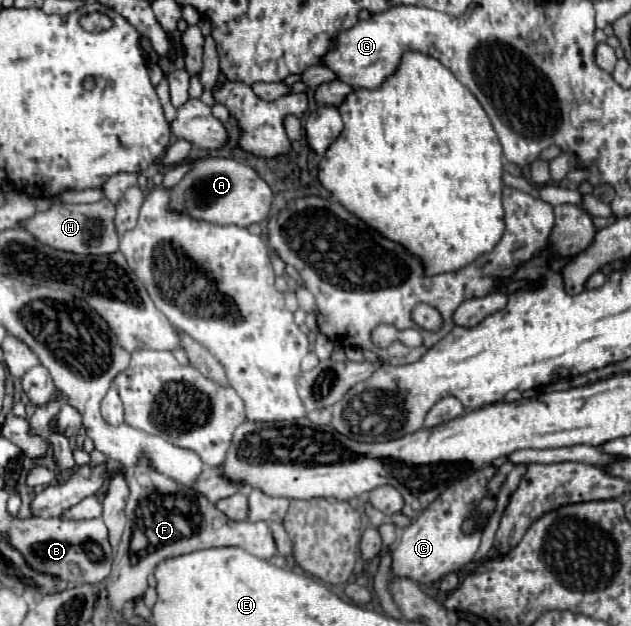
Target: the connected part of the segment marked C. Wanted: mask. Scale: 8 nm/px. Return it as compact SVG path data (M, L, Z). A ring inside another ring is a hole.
M486 466L474 476L468 476L466 480L450 486L442 496L438 496L438 500L434 500L434 504L430 504L430 508L426 508L426 512L422 512L414 520L414 524L404 528L400 544L396 544L392 550L394 576L410 578L420 584L432 584L446 574L460 570L474 558L480 546L482 530L478 528L474 534L464 534L462 524L466 518L476 518L476 506L486 494L490 494L486 490L486 484L494 476L494 472L496 468Z

